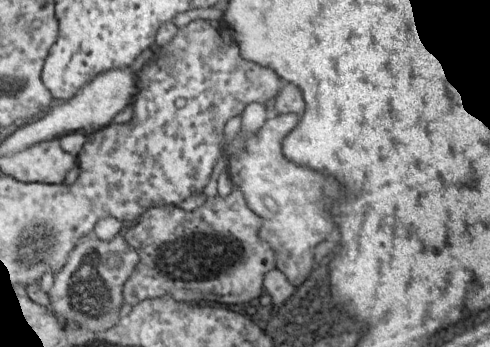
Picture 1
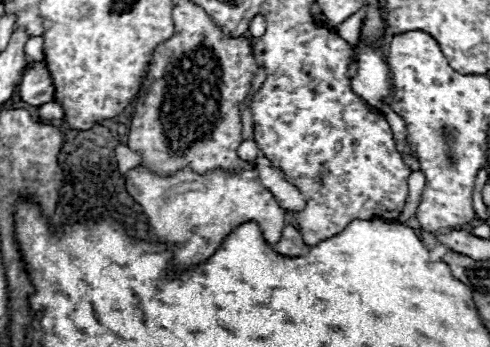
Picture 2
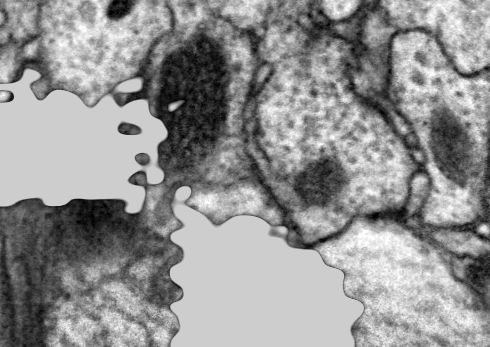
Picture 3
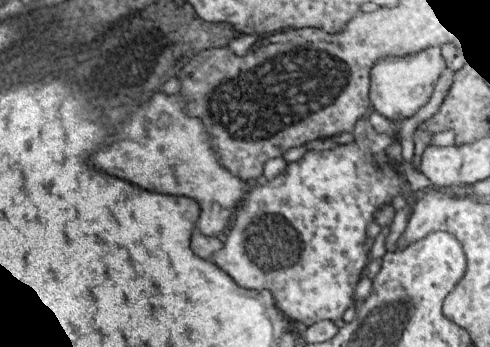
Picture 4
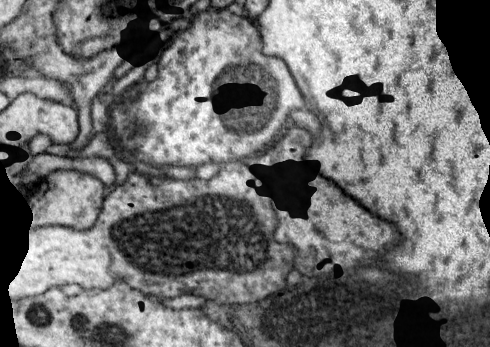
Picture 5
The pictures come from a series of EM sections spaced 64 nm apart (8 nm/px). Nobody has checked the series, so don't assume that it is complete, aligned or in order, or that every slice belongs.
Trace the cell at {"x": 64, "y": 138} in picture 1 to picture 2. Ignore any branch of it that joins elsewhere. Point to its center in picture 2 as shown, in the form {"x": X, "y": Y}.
{"x": 351, "y": 30}

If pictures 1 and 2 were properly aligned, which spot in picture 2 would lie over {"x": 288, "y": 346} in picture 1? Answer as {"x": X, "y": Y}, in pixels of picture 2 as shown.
{"x": 71, "y": 137}

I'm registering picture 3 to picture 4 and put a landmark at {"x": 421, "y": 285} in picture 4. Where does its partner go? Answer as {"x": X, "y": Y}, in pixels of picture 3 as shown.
{"x": 431, "y": 79}

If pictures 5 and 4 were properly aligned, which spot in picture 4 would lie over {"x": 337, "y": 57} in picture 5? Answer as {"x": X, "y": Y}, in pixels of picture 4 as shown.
{"x": 195, "y": 313}

